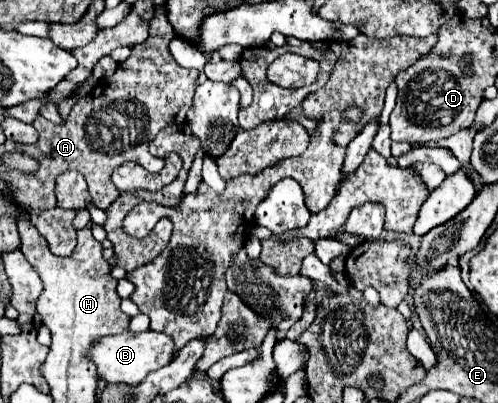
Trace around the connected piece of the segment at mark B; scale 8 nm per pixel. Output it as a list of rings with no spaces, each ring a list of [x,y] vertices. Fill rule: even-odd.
[[[143,331],[143,333],[119,333],[111,337],[99,337],[87,353],[87,359],[97,365],[97,377],[109,385],[125,383],[125,385],[139,385],[147,373],[167,365],[175,355],[173,339],[165,337],[157,331]]]

